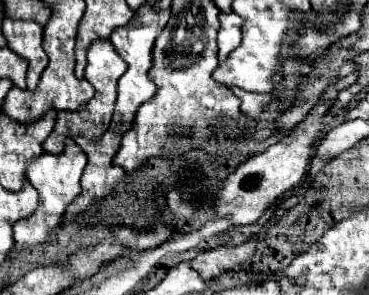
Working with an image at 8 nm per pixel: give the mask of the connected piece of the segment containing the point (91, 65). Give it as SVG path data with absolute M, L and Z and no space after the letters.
M96 39L88 47L88 65L86 65L86 79L90 83L94 83L96 95L84 107L80 107L76 111L60 111L58 113L56 125L54 125L52 133L48 135L48 139L42 145L44 151L60 153L62 147L64 147L64 139L68 139L68 137L76 137L76 135L100 137L112 121L112 111L114 111L114 103L116 103L116 83L126 73L126 69L128 69L128 63L116 53L110 39Z

